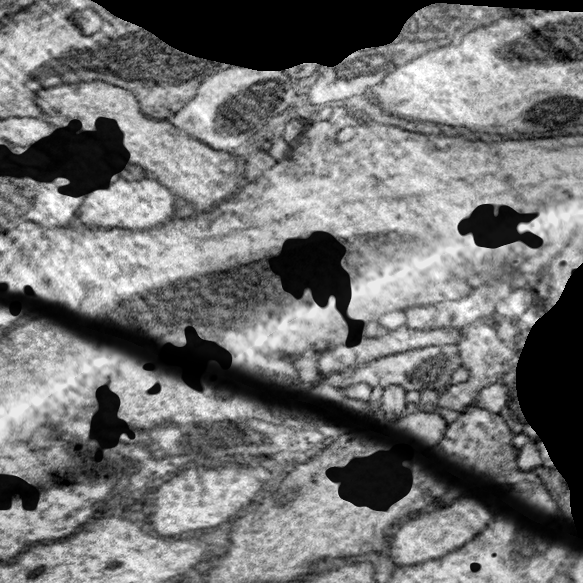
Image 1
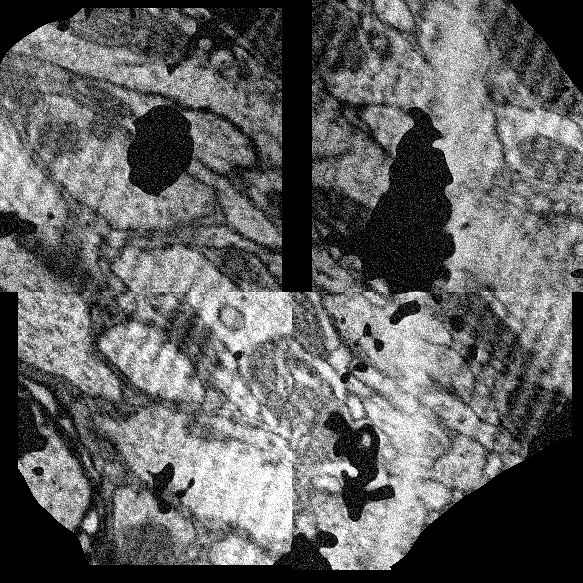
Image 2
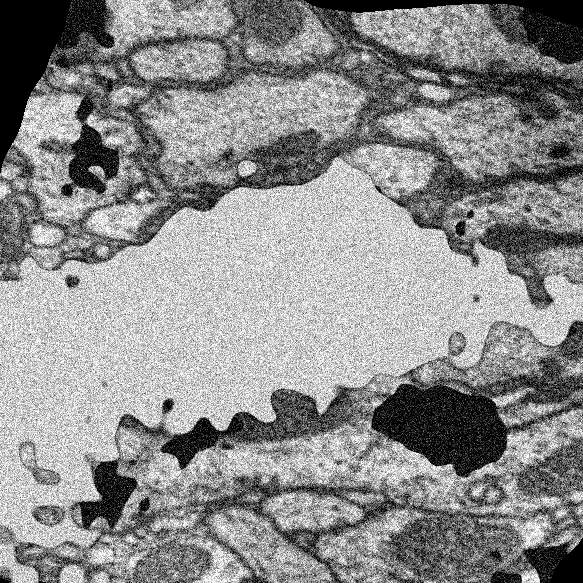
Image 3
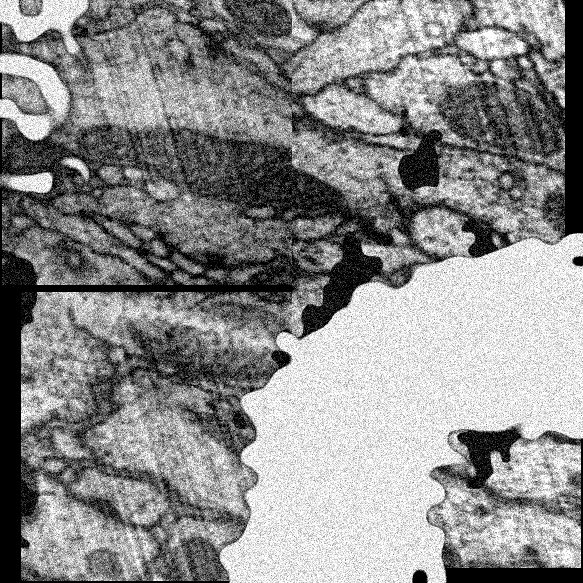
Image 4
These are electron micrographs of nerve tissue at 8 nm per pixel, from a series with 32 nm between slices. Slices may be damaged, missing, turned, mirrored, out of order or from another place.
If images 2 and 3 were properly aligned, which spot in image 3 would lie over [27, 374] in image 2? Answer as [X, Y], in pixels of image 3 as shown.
[475, 87]

